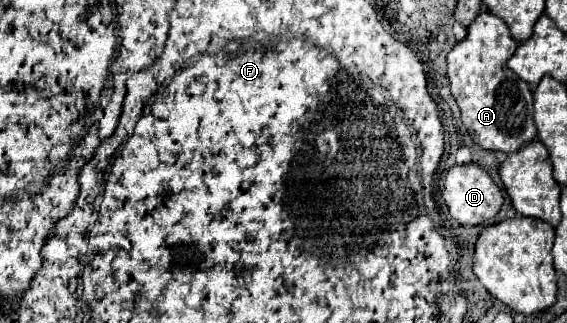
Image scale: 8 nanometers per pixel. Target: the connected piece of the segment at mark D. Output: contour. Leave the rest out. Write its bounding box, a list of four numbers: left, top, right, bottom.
[441,163,503,225]

